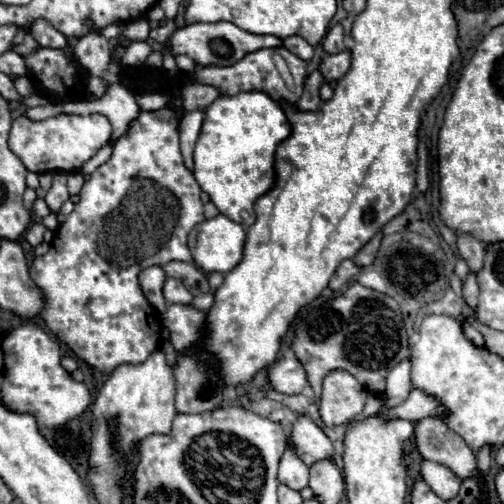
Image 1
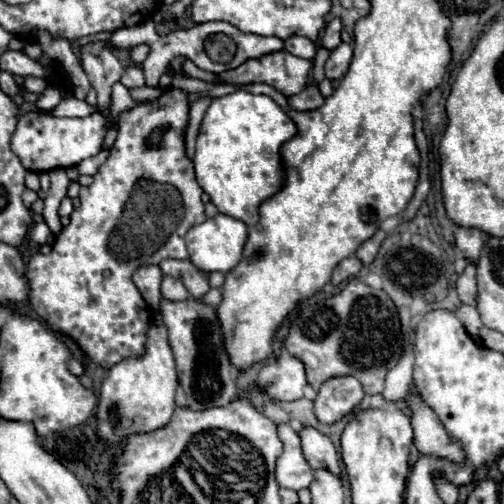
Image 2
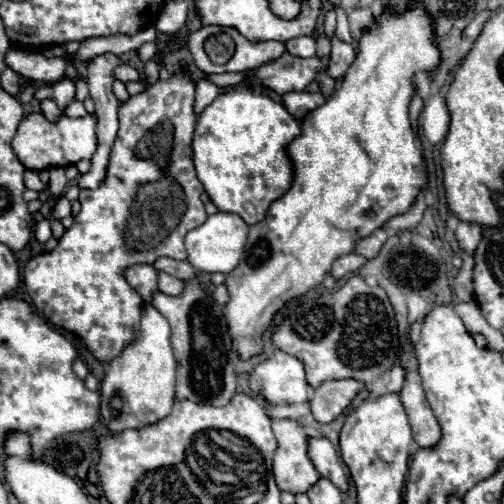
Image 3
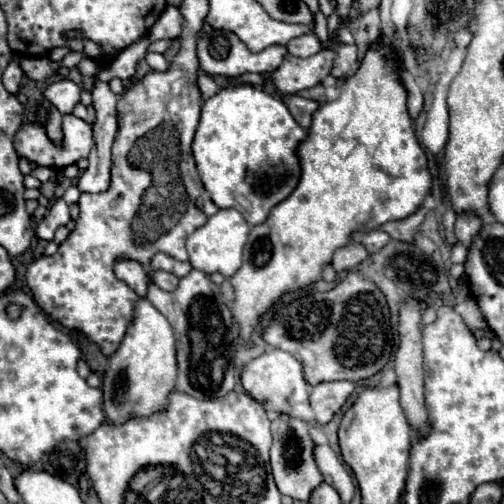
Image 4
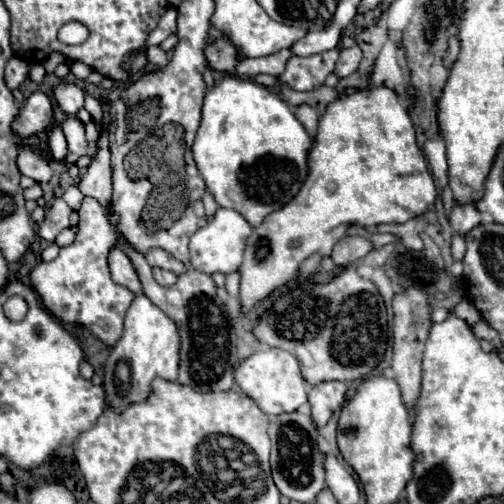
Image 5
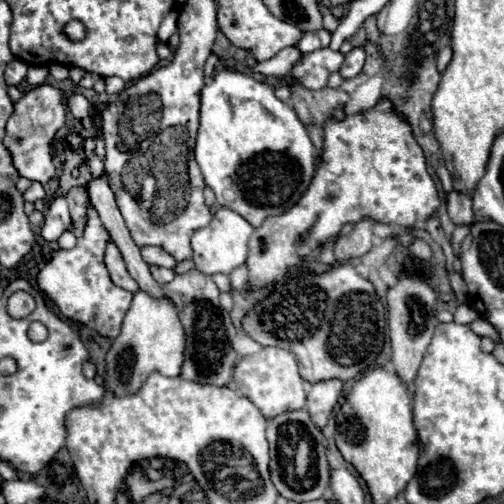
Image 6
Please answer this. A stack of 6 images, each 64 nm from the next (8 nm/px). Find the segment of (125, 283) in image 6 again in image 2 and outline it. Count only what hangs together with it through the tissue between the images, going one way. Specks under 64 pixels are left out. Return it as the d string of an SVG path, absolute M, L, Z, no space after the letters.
M140 266L132 274L132 282L140 290L142 298L152 310L160 308L160 282L162 282L162 272L158 266Z

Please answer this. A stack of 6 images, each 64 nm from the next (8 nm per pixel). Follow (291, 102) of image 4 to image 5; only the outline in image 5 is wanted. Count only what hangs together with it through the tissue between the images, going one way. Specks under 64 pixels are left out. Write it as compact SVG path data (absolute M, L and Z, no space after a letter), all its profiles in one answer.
M298 106L298 108L294 108L294 114L296 114L296 118L302 122L302 126L306 128L306 132L308 132L312 138L316 138L320 114L318 114L312 106Z

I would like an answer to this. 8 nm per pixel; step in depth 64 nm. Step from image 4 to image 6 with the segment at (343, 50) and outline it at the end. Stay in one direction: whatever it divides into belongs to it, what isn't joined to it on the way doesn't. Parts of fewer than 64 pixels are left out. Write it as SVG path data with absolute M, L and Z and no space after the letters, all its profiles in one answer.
M354 48L352 52L348 52L346 60L344 60L342 68L340 68L342 78L358 76L362 72L362 68L364 68L364 60L366 60L366 52L362 48Z

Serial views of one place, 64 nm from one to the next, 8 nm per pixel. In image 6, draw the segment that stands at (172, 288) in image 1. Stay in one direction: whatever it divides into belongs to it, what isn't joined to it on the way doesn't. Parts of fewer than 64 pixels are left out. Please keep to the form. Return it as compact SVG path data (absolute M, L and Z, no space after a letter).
M150 266L150 272L154 276L156 282L160 284L166 284L166 282L172 282L174 280L174 272L168 270L168 268L160 268L160 266Z

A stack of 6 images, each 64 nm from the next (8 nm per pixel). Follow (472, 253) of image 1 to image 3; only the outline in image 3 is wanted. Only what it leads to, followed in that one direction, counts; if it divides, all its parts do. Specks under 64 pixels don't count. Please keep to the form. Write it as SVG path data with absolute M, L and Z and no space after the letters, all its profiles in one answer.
M458 222L458 228L456 228L456 238L458 238L458 244L464 252L474 252L480 238L482 238L482 226L480 224L474 224L474 222Z

